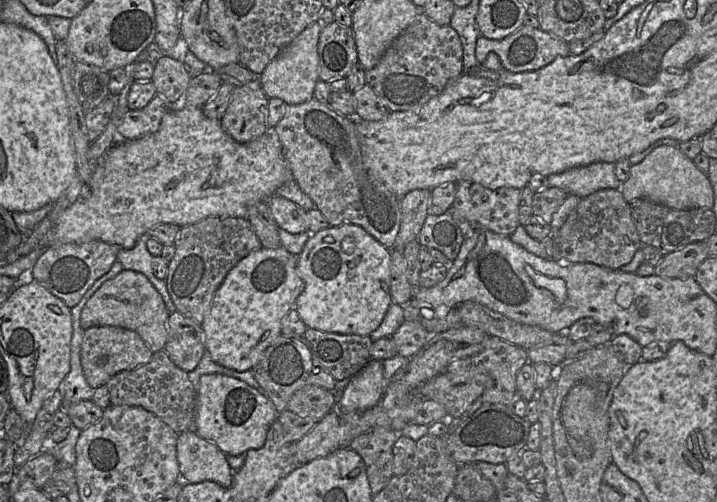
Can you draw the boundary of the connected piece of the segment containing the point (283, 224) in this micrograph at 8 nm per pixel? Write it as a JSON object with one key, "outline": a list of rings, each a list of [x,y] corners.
{"outline":[[[280,195],[272,196],[267,203],[279,228],[290,234],[300,234],[308,231],[307,211],[296,203]]]}

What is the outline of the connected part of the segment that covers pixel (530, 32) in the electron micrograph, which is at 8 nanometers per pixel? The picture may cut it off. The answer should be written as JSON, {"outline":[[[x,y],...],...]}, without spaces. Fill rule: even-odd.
{"outline":[[[521,25],[517,30],[503,39],[493,40],[480,35],[476,41],[475,57],[478,64],[482,64],[489,52],[499,57],[502,66],[513,73],[534,71],[551,63],[557,56],[567,56],[568,42],[555,37],[542,29]]]}

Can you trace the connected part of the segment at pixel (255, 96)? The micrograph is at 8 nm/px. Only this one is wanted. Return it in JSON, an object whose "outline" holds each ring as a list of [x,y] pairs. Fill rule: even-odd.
{"outline":[[[258,77],[258,82],[251,82],[243,86],[235,86],[228,107],[220,119],[220,124],[222,129],[232,137],[236,142],[245,144],[251,142],[260,136],[262,136],[268,129],[267,119],[268,119],[268,103],[269,98],[263,91],[260,84],[260,77]]]}

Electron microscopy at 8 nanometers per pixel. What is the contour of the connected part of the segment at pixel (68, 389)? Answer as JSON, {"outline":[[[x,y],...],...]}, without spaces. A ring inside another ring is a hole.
{"outline":[[[116,260],[111,269],[97,279],[83,295],[79,303],[71,308],[73,335],[71,341],[70,370],[58,388],[62,394],[64,405],[71,405],[84,400],[92,400],[95,389],[88,384],[81,365],[81,346],[85,331],[81,326],[81,311],[95,291],[105,281],[115,277],[123,269],[124,267],[120,261]]]}

